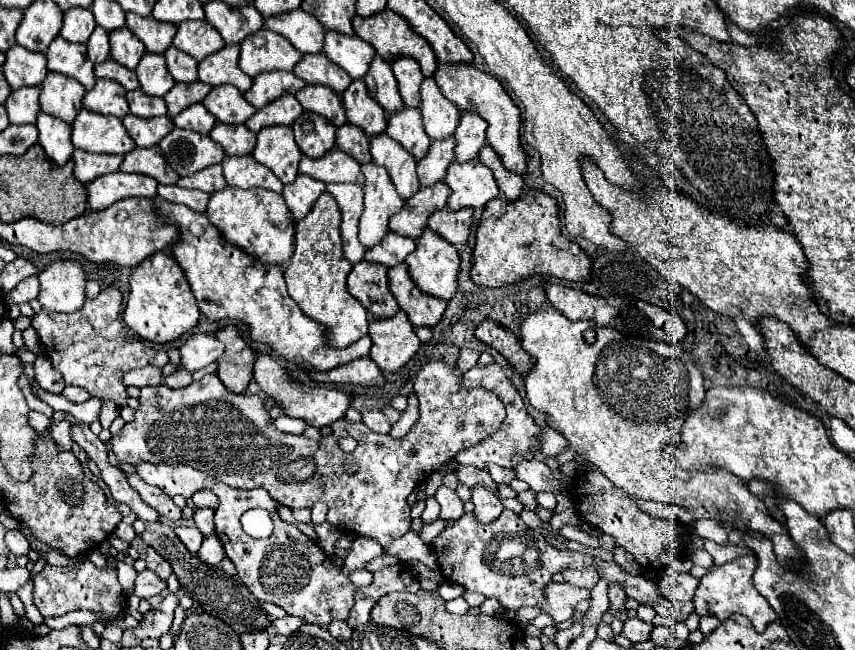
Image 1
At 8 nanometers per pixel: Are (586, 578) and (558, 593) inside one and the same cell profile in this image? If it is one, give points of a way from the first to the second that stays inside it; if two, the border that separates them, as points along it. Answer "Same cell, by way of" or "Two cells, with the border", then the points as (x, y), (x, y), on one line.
Two cells, with the border (565, 581), (568, 584), (571, 584), (572, 586), (577, 586), (578, 588), (585, 588), (586, 590), (590, 591)

